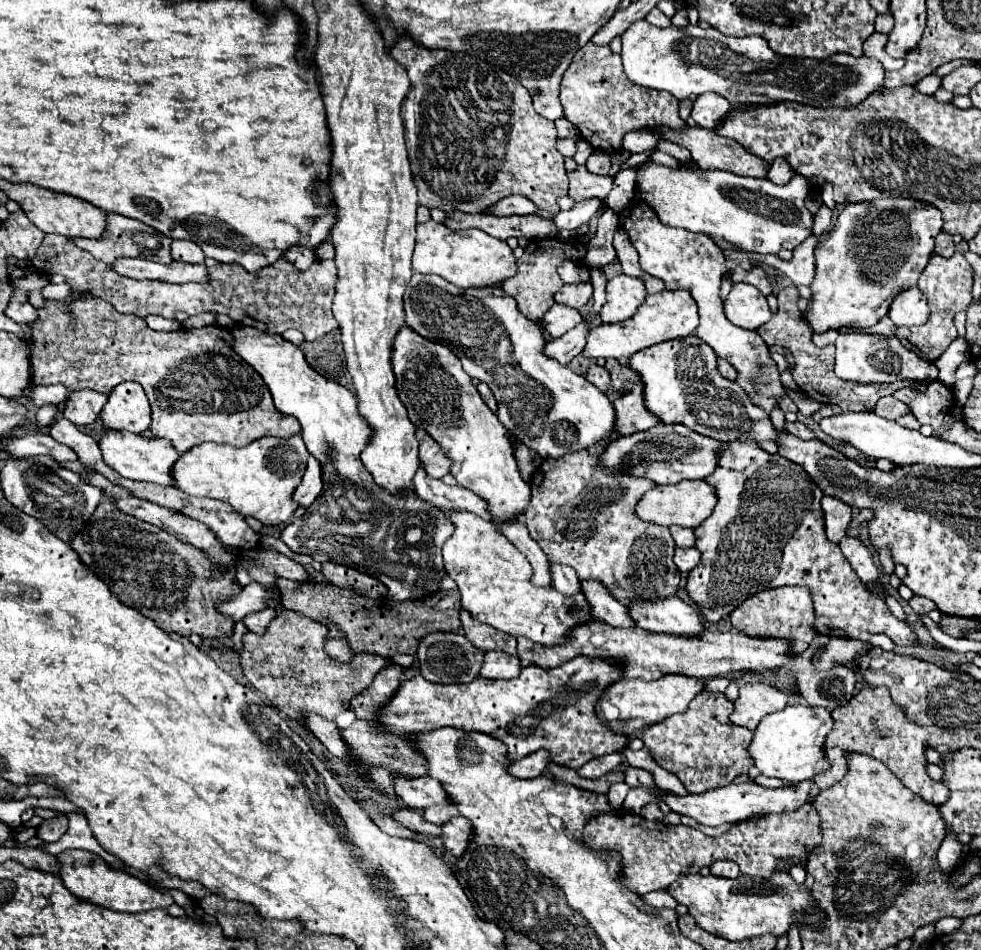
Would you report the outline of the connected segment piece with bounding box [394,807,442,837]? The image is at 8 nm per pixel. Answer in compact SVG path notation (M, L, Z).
M394 807L394 819L398 823L402 823L404 827L420 833L420 835L442 837L442 829L438 825L426 823L426 819L420 813L416 813L416 811L410 811L410 809L404 809L404 807Z

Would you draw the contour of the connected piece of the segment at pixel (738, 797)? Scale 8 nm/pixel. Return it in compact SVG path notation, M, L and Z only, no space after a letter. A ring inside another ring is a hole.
M628 767L626 769L626 783L628 787L644 787L652 793L658 793L660 799L664 799L664 803L678 815L686 815L686 817L692 817L696 819L698 823L702 825L724 825L724 823L736 823L736 821L744 821L748 817L752 817L754 813L788 813L788 811L794 811L798 807L802 807L808 799L808 791L810 787L814 785L812 781L802 781L800 785L792 787L792 789L766 789L766 787L760 787L756 783L742 783L742 785L736 785L736 783L730 783L730 785L724 785L724 787L718 787L718 789L708 789L704 793L698 793L698 795L684 795L684 797L678 797L666 789L656 789L656 783L652 779L652 775L644 769L634 769L634 767Z

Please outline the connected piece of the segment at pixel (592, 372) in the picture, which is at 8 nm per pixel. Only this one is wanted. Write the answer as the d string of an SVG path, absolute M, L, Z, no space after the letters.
M590 365L588 373L586 373L586 379L588 379L594 387L598 387L600 391L604 391L604 393L606 393L606 389L608 389L608 385L610 385L610 373L608 373L604 367L600 367L600 365Z

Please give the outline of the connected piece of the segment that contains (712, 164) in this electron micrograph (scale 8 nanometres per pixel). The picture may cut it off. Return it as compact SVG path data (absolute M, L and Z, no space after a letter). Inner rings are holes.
M654 125L654 127L648 127L648 131L652 131L656 137L660 137L664 141L670 141L670 143L690 149L692 159L696 159L698 167L702 167L702 169L724 169L724 171L730 171L736 175L746 175L746 177L766 177L766 173L768 173L768 165L764 161L742 151L742 147L738 147L738 143L716 135L716 131L706 131L702 127L690 127L690 125L684 125L682 129Z

